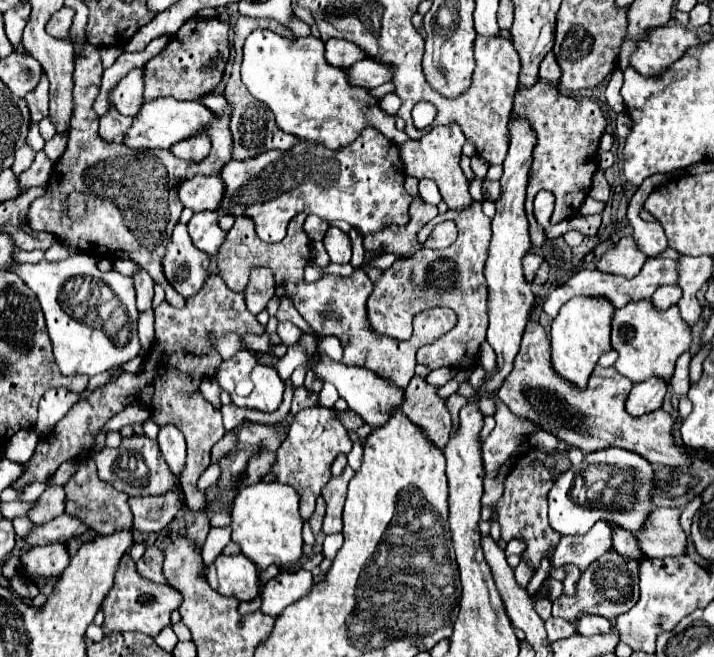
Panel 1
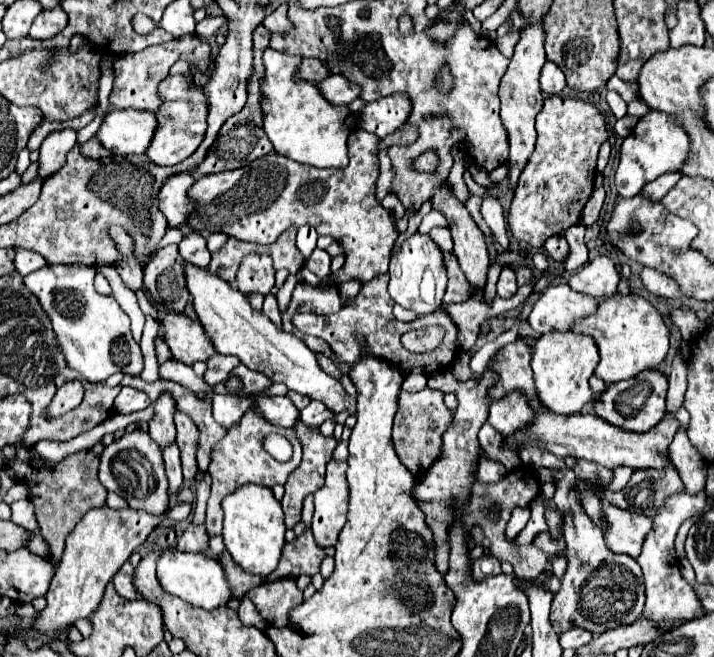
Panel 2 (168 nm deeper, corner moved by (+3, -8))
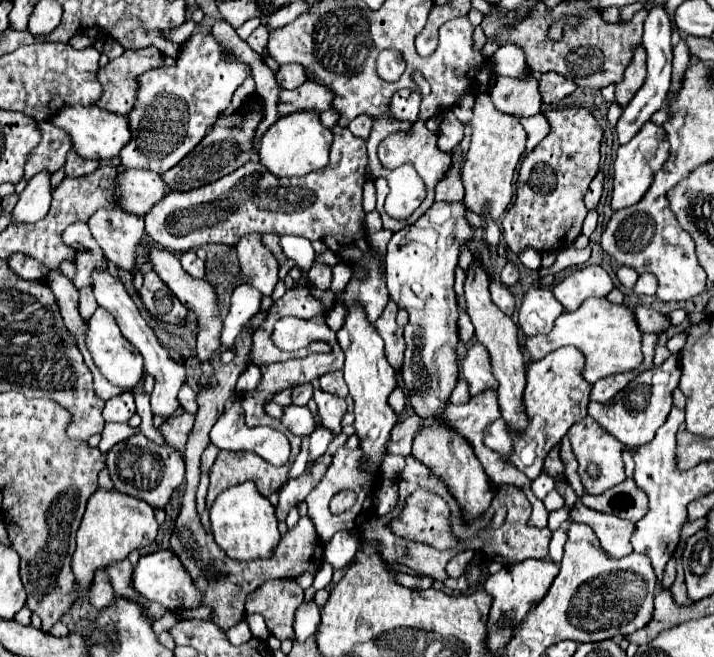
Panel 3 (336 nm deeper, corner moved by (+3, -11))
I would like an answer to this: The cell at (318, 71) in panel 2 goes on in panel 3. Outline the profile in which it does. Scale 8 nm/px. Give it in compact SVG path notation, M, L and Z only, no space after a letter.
M279 65L275 79L281 89L295 89L307 81L305 71L301 71L301 67L297 67L297 65Z

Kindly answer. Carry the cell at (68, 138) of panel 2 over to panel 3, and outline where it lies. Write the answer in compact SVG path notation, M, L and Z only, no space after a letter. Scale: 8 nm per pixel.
M35 175L27 183L23 193L19 195L17 205L11 211L11 223L23 225L43 219L45 211L49 211L49 199L51 199L49 177L51 175Z

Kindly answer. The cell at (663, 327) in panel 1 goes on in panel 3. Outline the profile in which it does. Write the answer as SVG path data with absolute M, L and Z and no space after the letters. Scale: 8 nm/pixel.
M585 299L577 311L561 313L547 335L525 337L523 349L529 353L529 361L539 361L547 353L565 345L573 345L583 353L585 367L581 375L589 383L641 365L641 331L637 329L631 309L625 305L613 305L607 299Z

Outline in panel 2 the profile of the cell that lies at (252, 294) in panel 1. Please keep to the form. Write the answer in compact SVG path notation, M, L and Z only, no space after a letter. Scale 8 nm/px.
M245 256L237 272L237 288L241 294L269 294L275 286L275 268L269 256Z

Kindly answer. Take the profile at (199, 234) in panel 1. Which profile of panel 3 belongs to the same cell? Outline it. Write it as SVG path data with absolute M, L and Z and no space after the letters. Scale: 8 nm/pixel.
M193 251L181 253L181 265L191 277L195 277L195 279L203 279L205 277L205 261L201 261Z

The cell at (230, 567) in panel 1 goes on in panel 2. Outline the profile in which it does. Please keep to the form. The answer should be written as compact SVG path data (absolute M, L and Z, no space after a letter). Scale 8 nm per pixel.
M169 550L161 556L161 560L157 564L157 578L161 580L161 586L167 592L183 598L185 602L189 602L193 606L205 608L205 610L227 606L233 596L221 562L207 554L185 554L185 552Z

